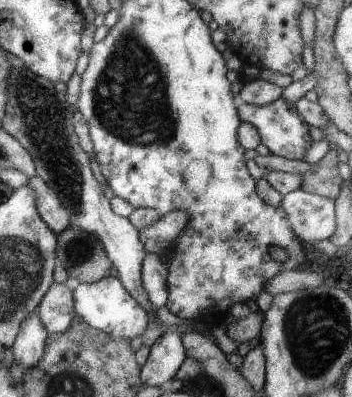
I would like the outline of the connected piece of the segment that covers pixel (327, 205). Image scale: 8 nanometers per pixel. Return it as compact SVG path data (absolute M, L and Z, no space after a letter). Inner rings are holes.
M300 188L281 197L289 216L290 226L304 247L314 248L314 242L330 239L336 232L335 200L315 195L312 188Z

